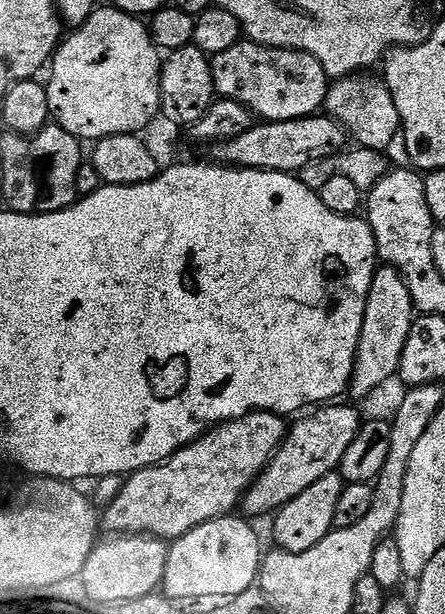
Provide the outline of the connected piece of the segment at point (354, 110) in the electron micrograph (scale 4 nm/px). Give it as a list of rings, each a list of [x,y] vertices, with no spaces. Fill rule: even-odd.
[[[355,73],[335,80],[326,95],[325,112],[354,138],[361,148],[386,151],[401,132],[401,119],[391,91],[383,80],[370,77],[368,73]]]

